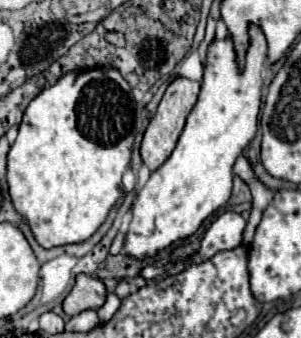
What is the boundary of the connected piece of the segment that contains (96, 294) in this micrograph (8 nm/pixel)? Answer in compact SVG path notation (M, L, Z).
M77 275L73 289L63 299L63 311L73 317L83 309L99 309L105 301L107 289L105 285L91 275Z

